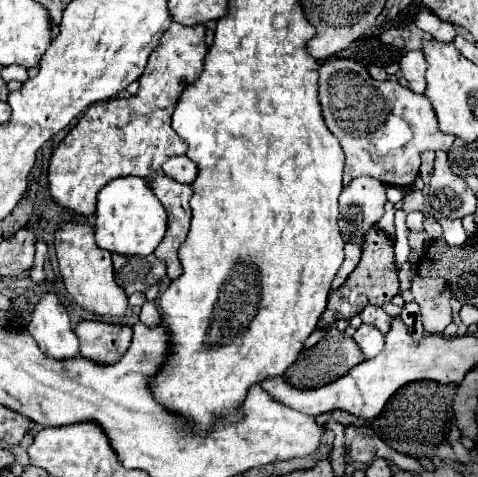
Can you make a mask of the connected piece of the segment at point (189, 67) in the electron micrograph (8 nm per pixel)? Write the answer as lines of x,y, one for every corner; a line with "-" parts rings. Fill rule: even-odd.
172,22
168,32
164,32
160,44
154,48
154,52
148,58
146,70
139,79
138,94
126,98
126,100
110,100
110,102
98,102
92,104
86,114
80,118
80,122
70,130
70,134
56,146
50,158
50,168
48,168
48,188
52,200
62,206
64,210
70,210
78,216
90,218
94,216
94,206
96,206
96,196
98,192
114,178
122,176
142,176
148,178
156,174
162,164
178,154
188,152
188,144
172,130
170,126
170,116
176,110
176,102
180,94
202,74
204,70
204,58
206,58
206,26
196,24
196,26
180,26
178,22

